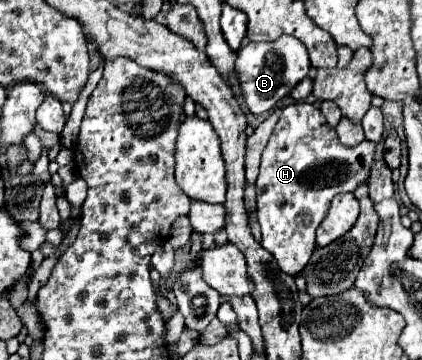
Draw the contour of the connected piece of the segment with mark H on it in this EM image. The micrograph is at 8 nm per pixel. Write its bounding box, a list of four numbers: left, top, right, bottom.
[256,101,376,275]

